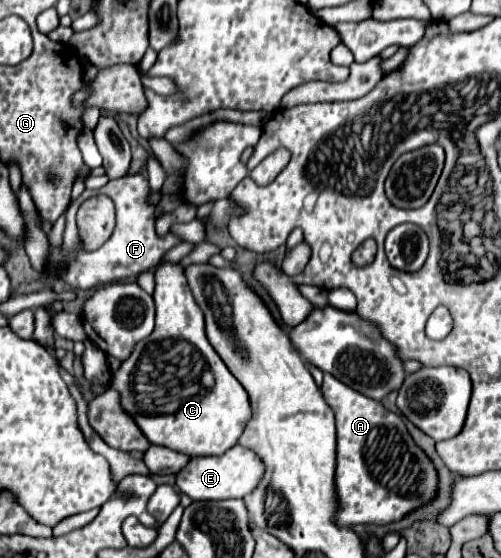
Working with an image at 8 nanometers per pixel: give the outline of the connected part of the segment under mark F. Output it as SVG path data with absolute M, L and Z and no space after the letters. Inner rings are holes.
M133 174L133 176L125 176L125 180L109 180L109 184L105 184L105 186L103 186L103 188L99 188L97 192L95 192L95 190L83 190L83 194L81 194L81 196L79 196L79 198L77 198L77 200L75 200L75 202L73 202L71 206L69 206L69 210L67 210L67 226L65 226L65 234L63 234L63 258L65 258L65 268L63 268L63 272L61 272L61 276L59 276L59 278L61 278L61 280L63 280L65 284L69 284L69 288L71 288L71 290L75 290L75 292L77 292L77 290L89 290L89 288L99 288L99 286L105 286L105 284L113 284L113 282L121 282L121 280L127 280L127 278L131 278L131 276L135 276L135 274L139 274L139 272L143 272L143 270L153 270L153 268L157 266L157 262L161 262L161 258L163 258L163 256L165 256L165 254L167 254L167 252L169 252L169 250L171 250L173 246L177 246L177 244L181 244L181 242L183 242L183 240L181 240L181 238L179 238L177 234L173 234L173 232L167 232L165 236L157 236L157 230L155 230L155 206L153 206L153 204L149 204L149 196L151 196L151 188L149 188L149 180L147 180L145 176L141 176L141 174ZM97 192L99 192L99 194L107 194L107 196L109 196L109 198L111 198L111 200L115 202L115 210L117 210L117 226L115 226L115 230L113 230L113 234L111 234L111 238L109 238L109 240L107 240L107 242L105 242L105 244L103 244L103 246L101 246L99 250L93 250L93 252L87 252L87 250L81 250L81 238L79 238L79 230L77 230L77 222L75 222L75 214L77 214L77 208L79 208L79 206L81 206L81 204L83 204L83 202L87 200L87 198L91 198L91 196L95 196Z

